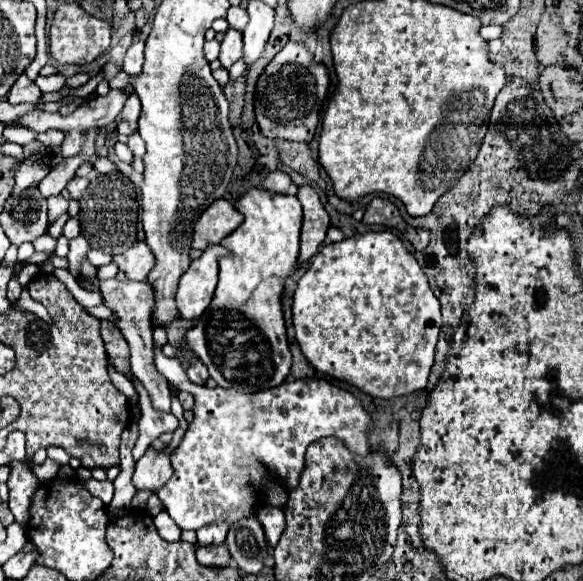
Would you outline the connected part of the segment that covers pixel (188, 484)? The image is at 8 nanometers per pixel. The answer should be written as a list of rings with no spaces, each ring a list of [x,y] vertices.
[[[156,349],[156,369],[162,375],[170,375],[170,383],[178,385],[184,391],[190,391],[196,399],[194,405],[194,421],[188,425],[186,435],[180,443],[178,449],[172,451],[172,467],[174,475],[170,481],[158,489],[158,497],[164,503],[164,509],[168,515],[174,519],[174,523],[180,529],[192,529],[198,531],[200,527],[208,525],[208,521],[228,521],[234,523],[242,517],[248,517],[256,511],[260,505],[260,483],[262,479],[272,479],[284,487],[284,489],[294,489],[296,481],[300,479],[300,473],[304,469],[304,453],[306,447],[322,437],[340,437],[352,453],[362,455],[370,449],[368,443],[368,431],[370,431],[370,415],[366,409],[360,405],[360,401],[344,391],[338,389],[336,385],[308,377],[308,379],[298,379],[290,383],[282,383],[274,389],[264,389],[258,393],[238,393],[236,389],[224,389],[224,387],[204,387],[204,385],[192,385],[186,377],[186,371],[180,367],[178,359],[168,359],[162,349]]]

